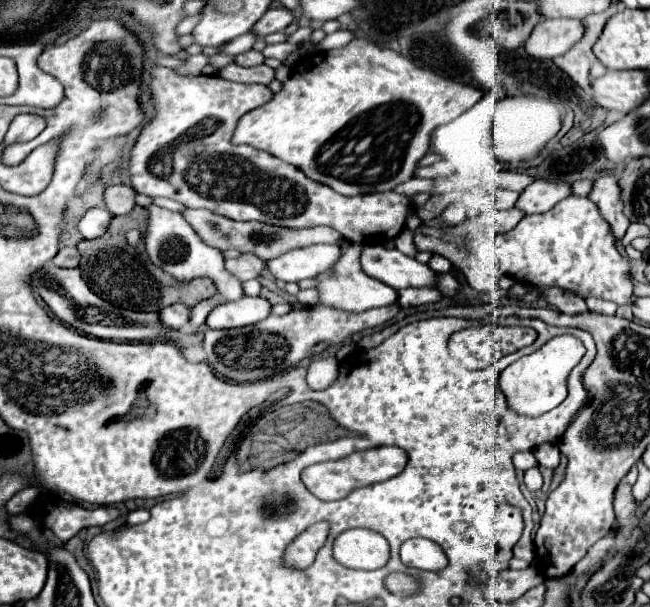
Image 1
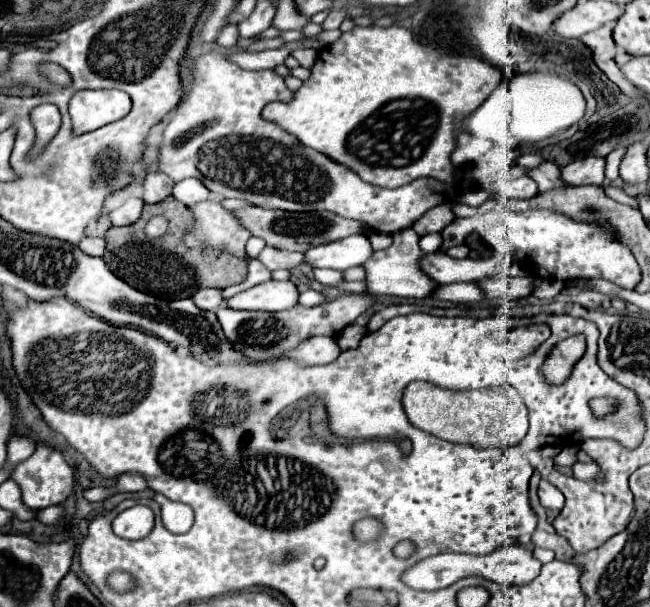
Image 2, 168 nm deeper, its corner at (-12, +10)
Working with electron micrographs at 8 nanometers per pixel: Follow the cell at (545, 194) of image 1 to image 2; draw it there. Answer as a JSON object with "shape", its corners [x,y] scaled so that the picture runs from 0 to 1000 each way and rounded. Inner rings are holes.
{"shape":[[[902,257],[892,264],[877,267],[865,277],[865,293],[877,306],[895,306],[895,303],[917,303],[923,306],[929,300],[929,273],[932,264],[920,257]]]}

